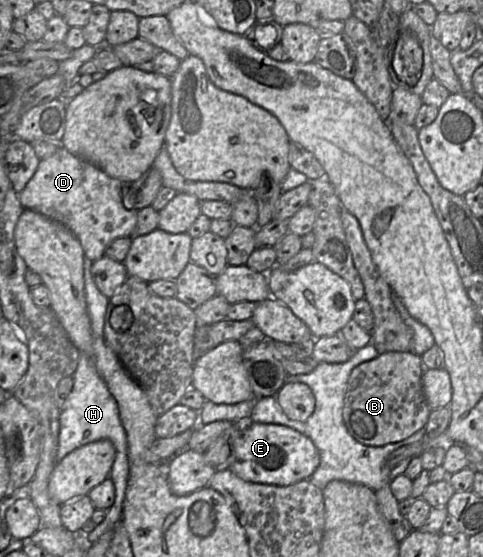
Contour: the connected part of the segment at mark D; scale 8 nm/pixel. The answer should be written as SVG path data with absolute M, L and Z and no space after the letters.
M60 144L52 156L39 161L36 172L18 198L24 209L37 211L69 228L79 240L85 257L96 261L104 256L110 242L133 236L139 210L126 209L123 205L123 197L132 183L109 177Z

